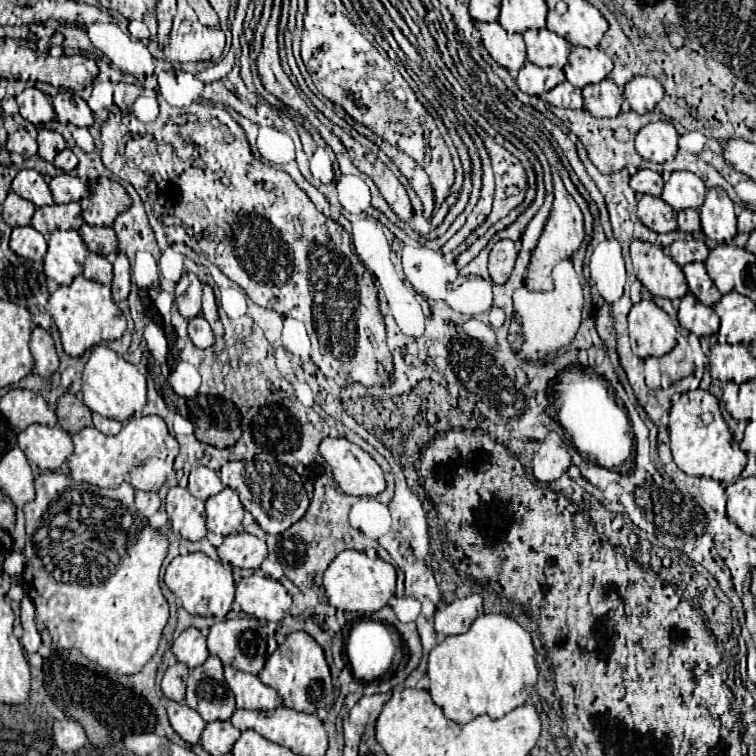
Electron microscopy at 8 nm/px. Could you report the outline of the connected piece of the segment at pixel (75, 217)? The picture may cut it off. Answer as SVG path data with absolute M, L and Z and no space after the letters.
M78 202L36 208L32 218L32 226L44 236L54 230L70 230L70 228L78 230L82 224L84 224L84 218Z

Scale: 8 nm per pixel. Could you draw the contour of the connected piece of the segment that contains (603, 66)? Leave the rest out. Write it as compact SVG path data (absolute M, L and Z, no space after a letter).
M576 46L576 48L572 48L568 64L564 66L566 80L576 88L584 88L588 84L598 84L610 72L612 72L612 60L606 56L606 52L602 48L590 50L584 46Z

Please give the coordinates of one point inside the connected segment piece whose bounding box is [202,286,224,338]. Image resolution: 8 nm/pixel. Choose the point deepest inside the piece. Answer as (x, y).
(209, 312)

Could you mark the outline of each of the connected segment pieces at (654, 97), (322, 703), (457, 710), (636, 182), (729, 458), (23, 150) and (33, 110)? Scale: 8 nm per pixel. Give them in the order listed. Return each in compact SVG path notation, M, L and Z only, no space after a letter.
M636 76L624 88L624 98L636 114L646 114L664 98L664 86L650 76Z
M294 632L286 638L284 644L276 648L276 652L268 658L264 670L258 674L258 678L274 688L282 700L282 706L304 712L304 714L314 714L318 708L330 708L334 694L332 694L332 678L328 664L324 660L322 648L316 644L312 636L306 632Z
M480 614L468 632L446 636L430 650L428 678L430 696L444 708L446 718L466 724L488 714L498 720L522 706L536 684L538 668L530 634L510 616Z
M638 170L630 178L630 188L636 194L650 194L650 196L660 196L662 194L662 176L652 170Z
M702 388L684 392L678 402L674 402L670 410L670 446L672 446L672 456L674 462L682 472L688 476L704 476L704 478L714 478L714 480L736 480L740 472L746 466L746 454L738 448L734 442L728 424L724 422L718 398Z
M20 128L20 130L16 130L14 134L8 136L6 150L8 150L8 152L18 152L20 156L30 158L30 156L36 154L38 144L36 144L36 140L34 140L34 138L24 130L24 128Z
M26 88L20 96L16 96L16 102L20 106L20 116L32 124L46 124L54 118L52 104L48 102L46 94L38 88Z

